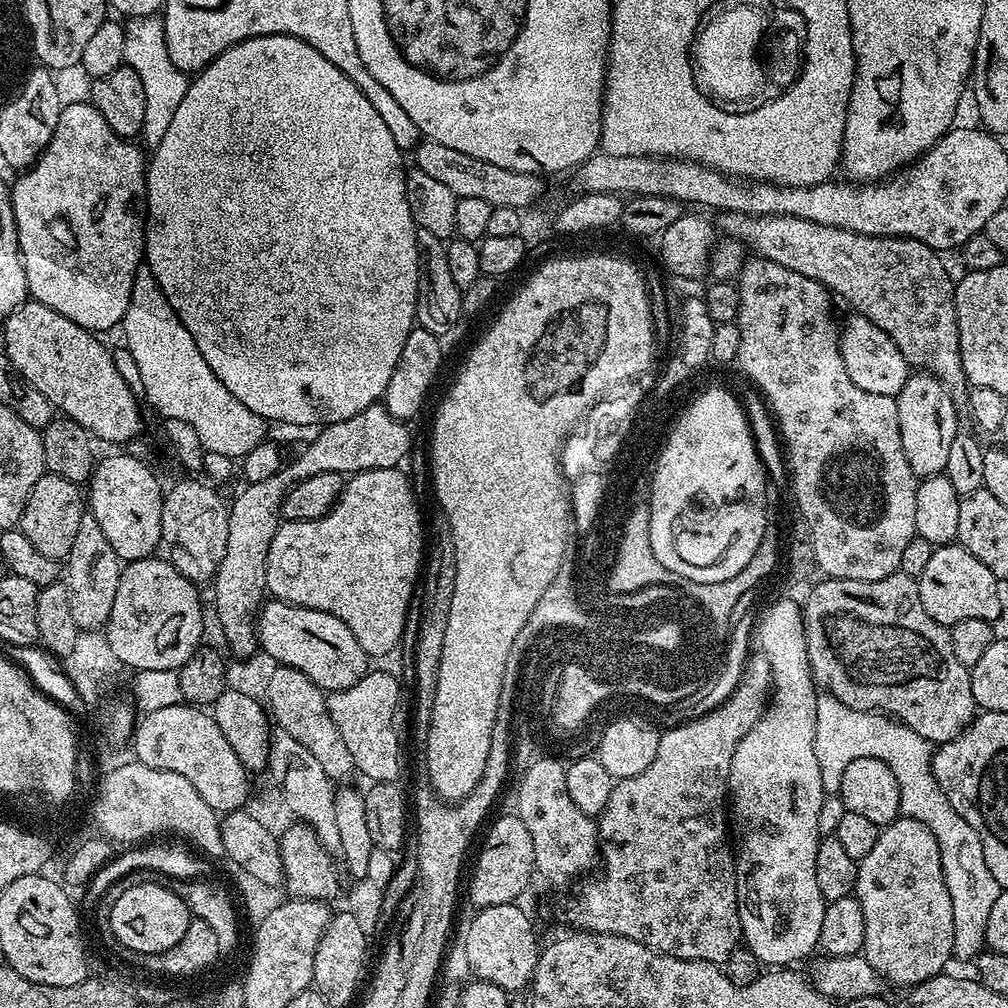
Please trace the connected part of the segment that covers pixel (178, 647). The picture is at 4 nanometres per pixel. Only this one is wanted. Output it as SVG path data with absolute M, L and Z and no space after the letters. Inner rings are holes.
M149 558L134 560L123 565L114 606L106 625L106 639L114 658L121 664L129 664L137 673L148 670L180 669L202 644L205 610L200 609L201 590L170 564L167 559Z

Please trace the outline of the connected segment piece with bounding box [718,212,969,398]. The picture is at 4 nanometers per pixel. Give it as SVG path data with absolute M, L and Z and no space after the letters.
M721 212L718 219L719 231L727 239L742 242L757 257L778 262L840 295L890 337L908 365L938 377L953 397L965 395L969 383L962 370L956 284L936 249L907 236L867 236L793 216Z

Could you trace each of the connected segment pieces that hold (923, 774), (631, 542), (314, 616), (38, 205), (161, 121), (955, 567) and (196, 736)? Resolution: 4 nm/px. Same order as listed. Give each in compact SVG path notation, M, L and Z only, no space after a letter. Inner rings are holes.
M827 694L816 697L816 729L814 730L814 758L818 758L818 771L822 773L822 786L825 793L839 793L842 773L850 762L858 758L878 758L890 766L894 778L898 778L898 798L900 816L914 818L922 826L930 829L938 841L942 854L942 874L946 890L950 890L950 902L954 906L954 946L953 957L958 961L975 961L985 951L984 931L990 909L998 902L1002 889L994 882L990 866L986 866L986 854L982 854L982 842L974 834L974 826L967 824L950 806L942 786L932 773L932 754L934 748L922 734L914 734L910 726L893 720L877 711L863 712L846 706L838 698Z
M638 504L638 511L635 514L630 514L630 517L632 520L626 521L628 532L624 532L624 544L619 544L620 560L616 560L616 572L612 572L612 588L624 592L630 588L638 588L640 581L654 582L655 580L676 584L676 588L684 588L684 592L692 592L692 596L696 596L696 600L702 601L712 611L712 617L715 618L716 624L720 628L728 620L728 612L731 611L732 604L735 604L738 595L743 593L744 588L748 588L749 584L755 584L756 580L759 580L760 576L768 572L772 566L773 535L770 532L765 532L762 542L758 542L758 550L754 550L754 558L750 558L750 562L746 562L746 566L742 566L742 570L738 570L738 574L734 574L734 578L730 578L726 582L699 584L690 578L682 578L682 574L667 571L662 566L662 562L658 562L658 558L654 558L654 552L648 550L651 544L649 518L645 516L645 508Z
M269 599L259 609L256 621L259 647L277 665L293 668L310 678L325 693L340 692L354 686L370 670L370 658L358 646L358 638L350 634L346 622L322 610L310 610L288 604L284 600Z
M90 102L66 104L60 109L54 138L50 138L44 153L10 184L29 297L58 310L58 314L93 334L102 334L123 321L136 271L145 259L148 170L145 153L140 153L141 145L137 144L114 134L106 118Z
M159 15L129 19L124 24L124 33L126 34L124 64L132 68L134 74L138 74L138 78L142 78L142 90L146 90L146 118L142 140L145 145L148 143L148 146L155 146L158 142L162 142L163 136L166 135L170 121L178 110L178 102L186 98L190 76L189 73L178 70L178 66L174 66L174 62L170 60L170 54L166 50L164 21Z
M959 542L933 547L930 563L922 570L918 583L922 606L926 606L926 614L930 614L934 622L951 626L966 618L999 621L1001 581Z
M181 702L141 715L130 741L130 748L136 751L135 759L139 763L182 774L182 778L186 778L186 782L190 782L190 786L194 786L194 790L198 790L198 794L206 798L206 806L210 806L217 814L241 811L248 801L250 773L242 766L242 762L238 762L238 754L234 754L230 742L226 742L226 734L222 734L218 722L203 707L193 707L189 703Z

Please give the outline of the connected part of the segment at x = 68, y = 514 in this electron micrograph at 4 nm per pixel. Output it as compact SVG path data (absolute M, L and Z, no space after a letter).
M45 471L38 482L34 482L34 490L30 490L30 498L26 502L26 510L22 514L18 528L30 538L34 550L46 554L46 558L54 558L64 562L70 554L77 529L86 511L86 500L80 497L81 485L70 482L58 474Z

